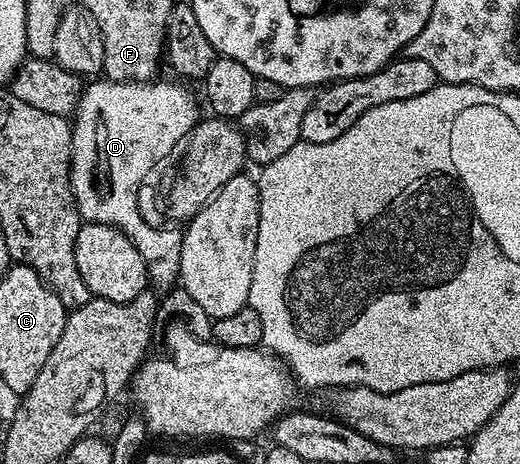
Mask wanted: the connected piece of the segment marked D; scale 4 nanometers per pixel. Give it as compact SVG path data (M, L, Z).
M93 80L93 82L84 87L81 91L81 99L77 105L75 113L71 118L73 128L73 139L71 140L71 160L69 161L69 186L73 190L73 199L77 205L77 211L81 213L85 222L94 222L95 224L103 224L104 226L114 226L119 232L123 232L123 236L127 236L131 240L131 244L135 244L135 248L139 252L139 256L143 256L145 267L149 273L149 281L158 291L168 292L178 285L181 277L181 235L180 229L162 228L161 230L149 230L149 226L145 226L145 216L143 213L143 204L139 200L139 184L143 184L141 174L149 172L149 166L153 166L162 154L170 150L174 144L186 141L192 135L194 126L198 125L197 118L197 98L188 90L180 81L177 82L161 82L162 80L150 80L148 82L110 82L108 80Z

